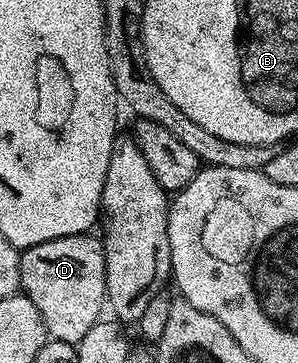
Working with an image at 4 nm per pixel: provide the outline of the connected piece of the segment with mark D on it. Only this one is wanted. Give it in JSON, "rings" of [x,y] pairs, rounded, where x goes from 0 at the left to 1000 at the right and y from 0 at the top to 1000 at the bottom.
{"rings":[[[315,642],[248,645],[151,672],[124,672],[74,691],[64,702],[70,727],[74,807],[124,843],[148,882],[161,923],[191,942],[265,945],[275,928],[336,884],[342,854],[352,854],[359,796],[352,793],[352,705],[346,669]]]}

